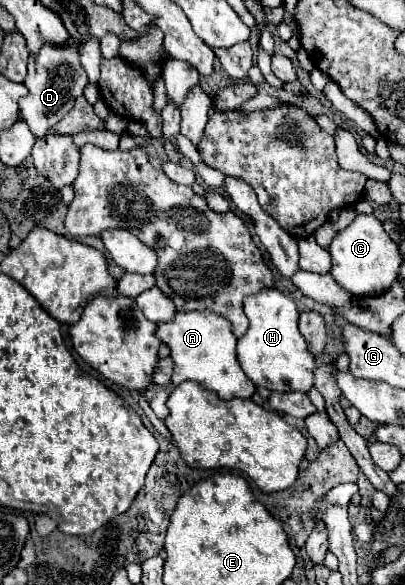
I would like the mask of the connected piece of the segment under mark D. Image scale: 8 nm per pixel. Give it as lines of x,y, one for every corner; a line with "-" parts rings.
45,42
45,46
41,46
41,50
37,54
29,56
29,64
27,64
27,76
25,76
25,86
29,90
29,96
21,98
19,102
19,110
29,126
29,130
37,136
43,138
47,136
49,128
55,126
65,112
75,104
75,98
83,94
87,82
87,74
79,62
79,46
65,42
65,46
53,46
49,42

